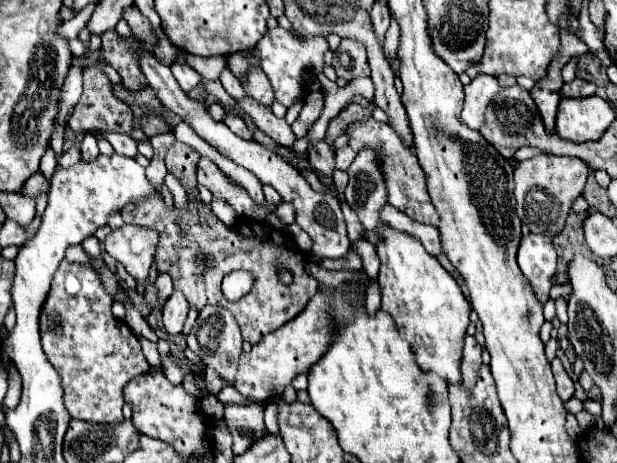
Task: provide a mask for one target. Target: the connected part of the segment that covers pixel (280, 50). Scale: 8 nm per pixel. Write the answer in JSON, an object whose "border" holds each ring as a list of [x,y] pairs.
{"border":[[[275,27],[275,29],[267,29],[267,33],[263,35],[263,39],[255,45],[255,55],[247,55],[247,53],[235,53],[229,55],[227,65],[231,69],[231,73],[243,81],[247,77],[247,73],[251,71],[251,61],[257,59],[261,71],[267,75],[267,79],[271,81],[271,87],[275,91],[275,101],[279,101],[285,107],[293,107],[301,101],[301,97],[307,93],[309,81],[323,73],[325,67],[325,53],[329,51],[329,43],[325,35],[315,35],[315,37],[299,37],[293,31]]]}

